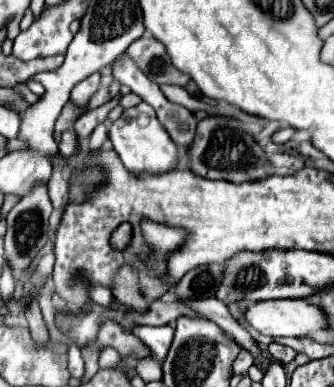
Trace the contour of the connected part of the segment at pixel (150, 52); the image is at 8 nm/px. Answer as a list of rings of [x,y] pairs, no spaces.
[[[145,35],[137,41],[133,41],[129,45],[127,53],[135,59],[139,69],[149,79],[153,79],[157,85],[169,83],[169,85],[185,87],[191,81],[189,75],[185,75],[173,67],[169,55],[165,53],[165,47],[161,47],[161,43],[157,39],[153,39],[151,35]]]

